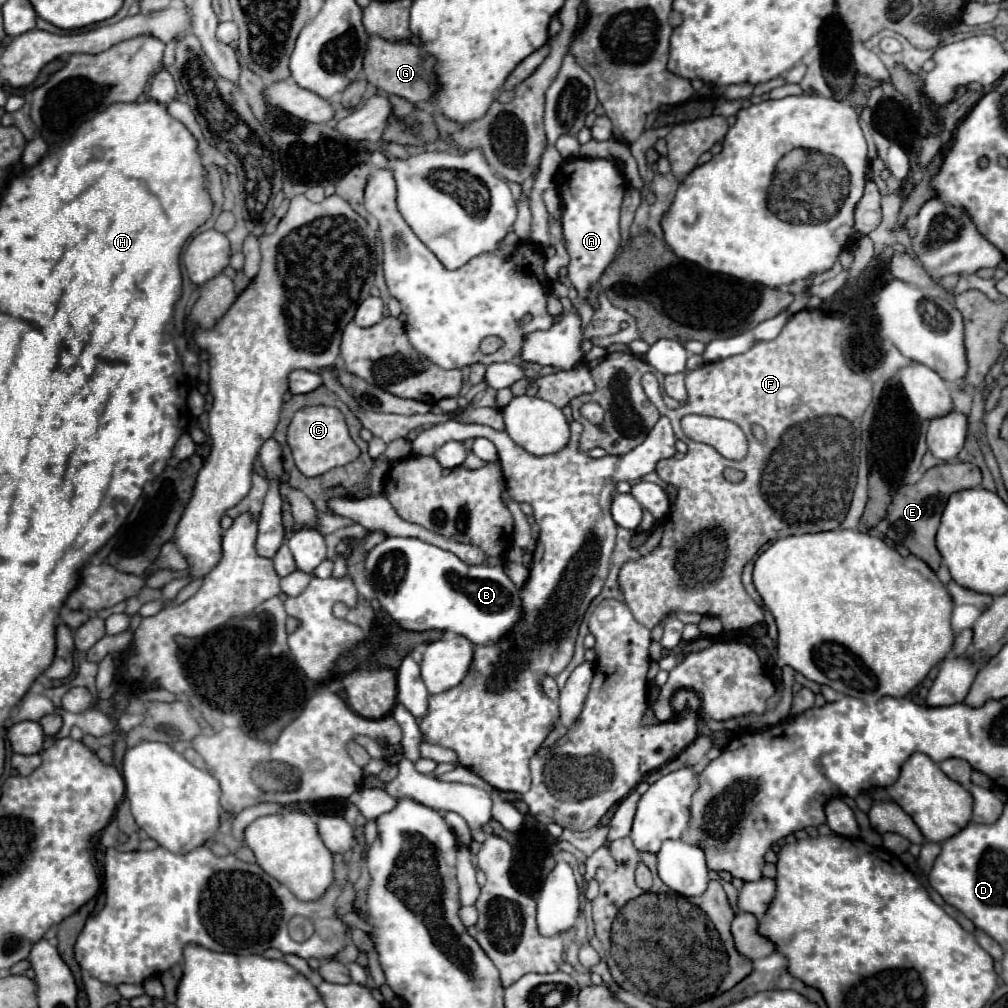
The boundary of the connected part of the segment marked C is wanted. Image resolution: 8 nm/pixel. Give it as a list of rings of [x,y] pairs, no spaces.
[[[306,406],[300,408],[288,428],[288,444],[292,448],[292,456],[296,462],[296,468],[304,476],[320,476],[332,468],[344,466],[358,458],[360,450],[354,444],[354,440],[348,434],[346,420],[338,408],[330,406]]]

